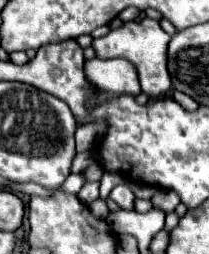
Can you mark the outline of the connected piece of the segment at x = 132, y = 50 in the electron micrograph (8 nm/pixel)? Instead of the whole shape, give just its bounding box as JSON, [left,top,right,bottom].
[92,17,172,99]

